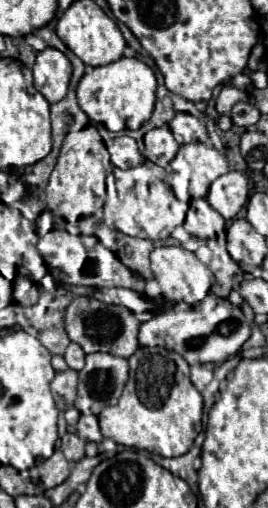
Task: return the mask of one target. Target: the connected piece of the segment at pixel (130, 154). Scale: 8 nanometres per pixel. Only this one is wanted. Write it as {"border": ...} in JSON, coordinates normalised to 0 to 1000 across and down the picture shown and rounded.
{"border":[[[358,244],[410,307],[418,307],[418,323],[440,331],[500,331],[515,323],[537,319],[507,276],[470,264],[425,264],[410,256],[396,256],[381,244]]]}

